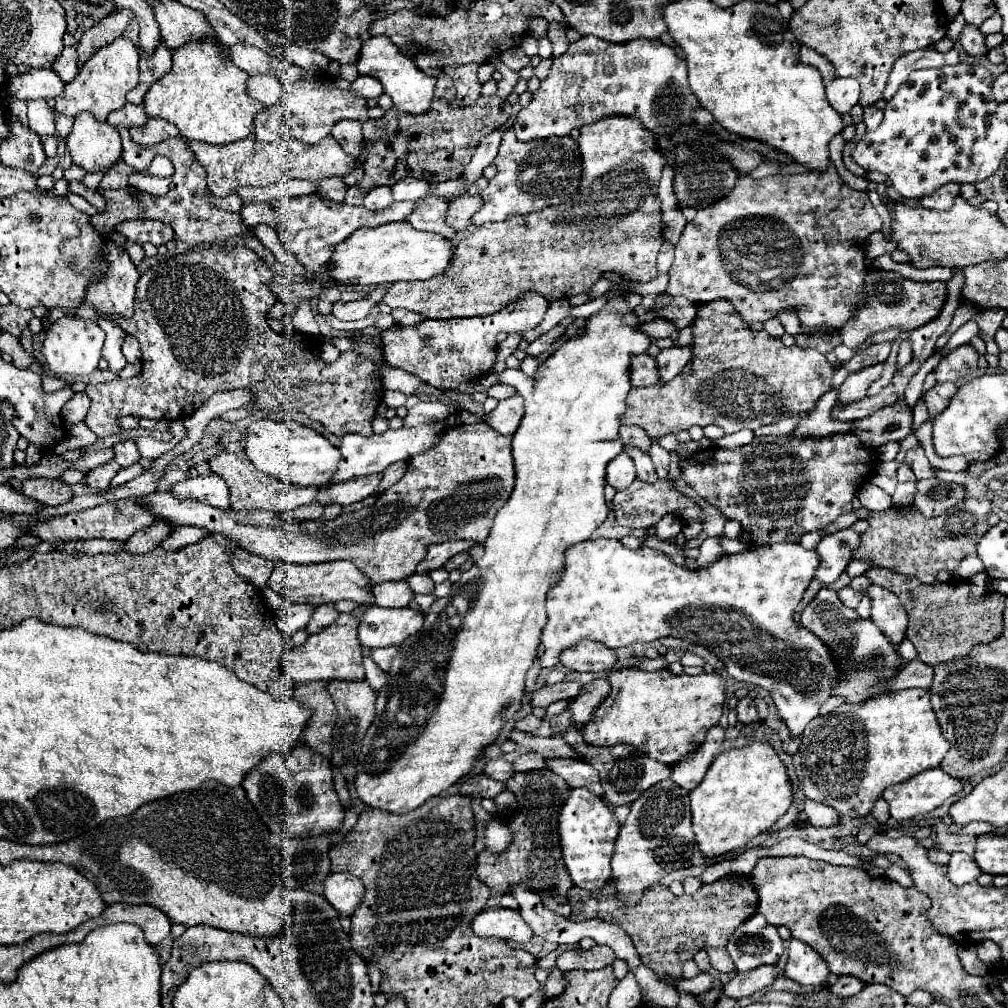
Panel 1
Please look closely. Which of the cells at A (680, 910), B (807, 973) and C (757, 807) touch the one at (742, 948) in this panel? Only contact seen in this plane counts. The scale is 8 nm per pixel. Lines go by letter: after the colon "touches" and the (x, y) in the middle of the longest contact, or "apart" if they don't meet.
A: touches (728, 940)
B: touches (784, 954)
C: apart

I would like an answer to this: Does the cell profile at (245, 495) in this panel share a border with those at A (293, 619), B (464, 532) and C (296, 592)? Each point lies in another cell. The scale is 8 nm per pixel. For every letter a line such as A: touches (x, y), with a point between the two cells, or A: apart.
A: apart
B: touches (255, 508)
C: apart

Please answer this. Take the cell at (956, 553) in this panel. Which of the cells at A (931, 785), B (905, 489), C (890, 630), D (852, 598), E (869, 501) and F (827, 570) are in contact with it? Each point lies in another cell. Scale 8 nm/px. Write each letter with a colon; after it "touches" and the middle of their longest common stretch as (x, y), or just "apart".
A: apart
B: touches (901, 506)
C: apart
D: apart
E: touches (880, 510)
F: touches (855, 547)

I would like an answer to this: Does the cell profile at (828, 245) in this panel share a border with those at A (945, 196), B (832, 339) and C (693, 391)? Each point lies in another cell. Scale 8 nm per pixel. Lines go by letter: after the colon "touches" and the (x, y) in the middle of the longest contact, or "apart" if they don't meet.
A: apart
B: touches (818, 327)
C: touches (731, 306)

